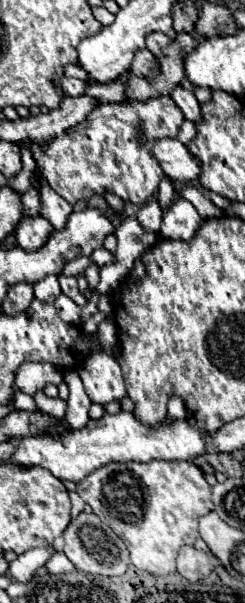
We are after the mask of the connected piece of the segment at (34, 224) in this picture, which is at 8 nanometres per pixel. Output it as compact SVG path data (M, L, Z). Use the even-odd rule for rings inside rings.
M24 216L16 228L16 240L18 246L24 248L26 252L30 250L38 250L50 236L52 232L52 224L48 220L44 220L42 216Z

